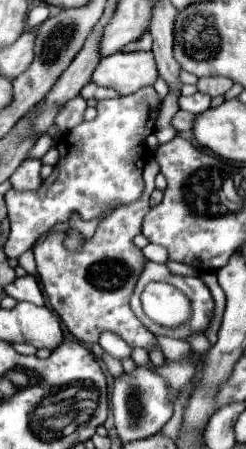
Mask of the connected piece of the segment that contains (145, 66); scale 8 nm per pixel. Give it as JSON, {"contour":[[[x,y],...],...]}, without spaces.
{"contour":[[[116,52],[100,60],[96,70],[92,72],[92,82],[96,86],[112,88],[118,94],[132,94],[144,86],[154,84],[156,76],[158,76],[158,70],[156,70],[156,62],[150,52]]]}

